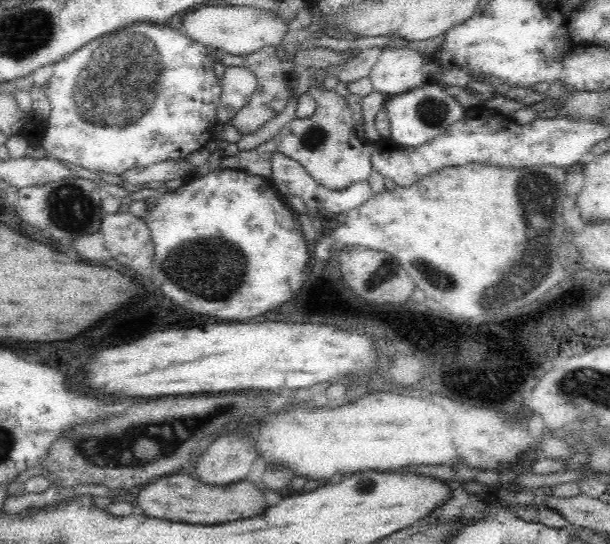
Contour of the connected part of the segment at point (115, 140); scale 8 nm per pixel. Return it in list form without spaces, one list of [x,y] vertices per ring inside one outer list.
[[[131,23],[131,25],[119,27],[115,31],[100,35],[97,39],[89,41],[81,46],[77,51],[65,55],[61,61],[56,61],[52,67],[52,76],[44,86],[44,92],[50,102],[50,114],[45,121],[44,133],[40,143],[46,150],[46,155],[51,158],[61,159],[79,167],[85,167],[89,171],[105,171],[111,175],[121,175],[127,169],[135,167],[145,167],[169,159],[185,158],[190,153],[202,148],[215,141],[215,126],[217,121],[217,107],[219,107],[219,98],[221,97],[220,80],[213,71],[214,61],[208,53],[210,49],[189,39],[184,33],[171,27],[159,27],[151,23]]]

